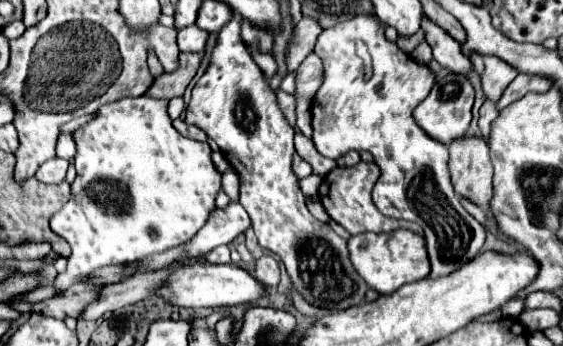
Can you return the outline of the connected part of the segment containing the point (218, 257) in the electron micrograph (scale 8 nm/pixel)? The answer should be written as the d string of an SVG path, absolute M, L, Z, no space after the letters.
M228 245L216 247L214 251L210 251L210 255L206 255L210 263L230 263L230 249Z

